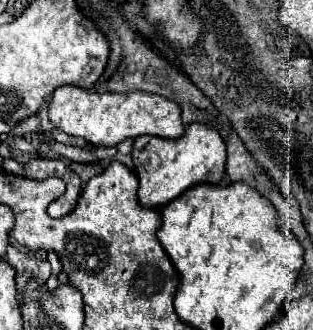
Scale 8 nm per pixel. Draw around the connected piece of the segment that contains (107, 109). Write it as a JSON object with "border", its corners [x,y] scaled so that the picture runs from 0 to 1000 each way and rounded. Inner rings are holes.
{"border":[[[192,261],[173,273],[153,327],[160,364],[185,394],[256,412],[307,442],[371,442],[403,418],[435,418],[454,406],[486,406],[511,418],[575,418],[588,406],[575,321],[524,291],[454,273],[396,285],[313,285],[256,261]]]}

